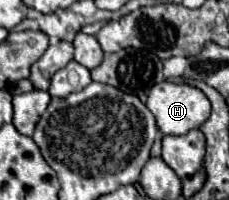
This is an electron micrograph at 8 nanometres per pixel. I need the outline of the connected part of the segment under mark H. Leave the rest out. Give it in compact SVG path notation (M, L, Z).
M173 82L155 84L149 92L147 108L155 116L159 132L173 136L199 128L211 112L211 104L201 90Z

